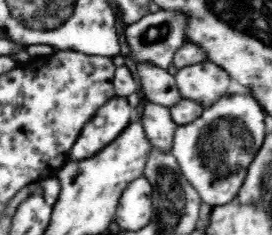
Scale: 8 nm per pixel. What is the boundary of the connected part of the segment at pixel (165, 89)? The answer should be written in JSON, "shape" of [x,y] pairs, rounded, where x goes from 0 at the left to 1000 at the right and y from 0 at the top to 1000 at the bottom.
{"shape":[[[518,272],[507,298],[540,426],[621,464],[632,443],[669,421],[647,383],[640,323],[610,298],[566,289],[551,272]]]}

